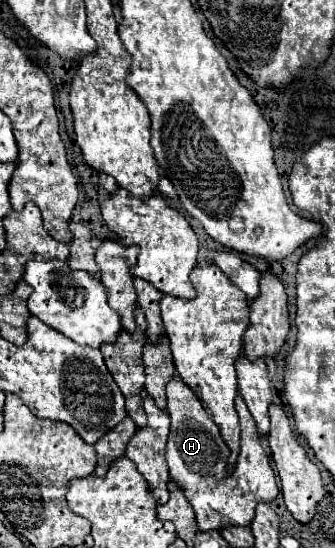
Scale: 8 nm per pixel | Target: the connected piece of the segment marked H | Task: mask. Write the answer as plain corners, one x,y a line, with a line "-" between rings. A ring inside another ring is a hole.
173,377
167,383
167,413
171,417
171,431
165,459
173,481
185,489
185,497
195,511
199,529
211,531
221,529
223,525
249,525
255,515
255,505
259,501
273,501
279,487
271,469
269,453
265,451
265,443
259,433
255,433
255,421
247,409
247,403
243,403
243,395
239,393
241,451
233,471
227,469
231,449
225,445
219,427
211,421
211,415
205,411
199,397
195,397
193,389
181,377

